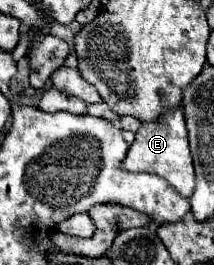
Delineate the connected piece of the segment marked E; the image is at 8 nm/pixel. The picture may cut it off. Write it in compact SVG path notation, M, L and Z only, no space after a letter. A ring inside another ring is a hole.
M175 109L173 113L165 113L161 121L155 123L143 123L137 131L137 137L123 161L125 171L137 171L137 173L155 173L165 177L181 197L191 197L193 185L195 185L195 173L193 173L193 161L191 151L187 145L187 129L185 129L185 117L183 109Z

